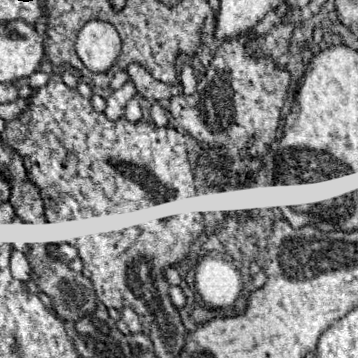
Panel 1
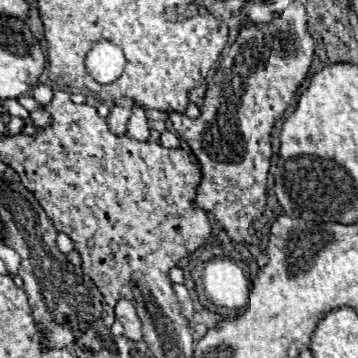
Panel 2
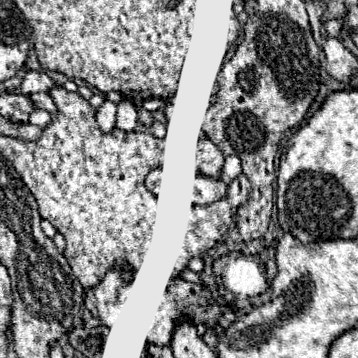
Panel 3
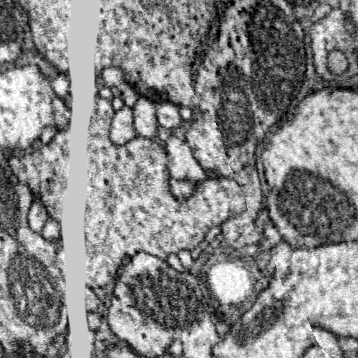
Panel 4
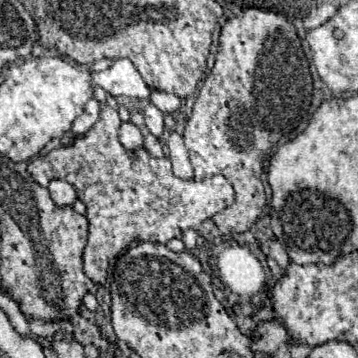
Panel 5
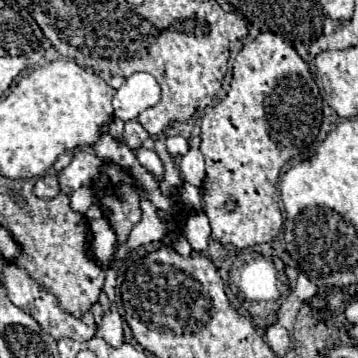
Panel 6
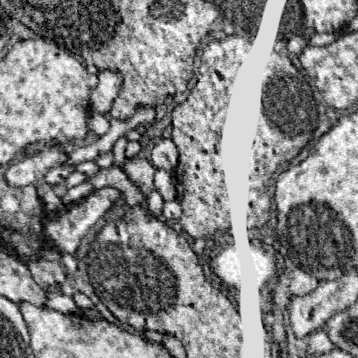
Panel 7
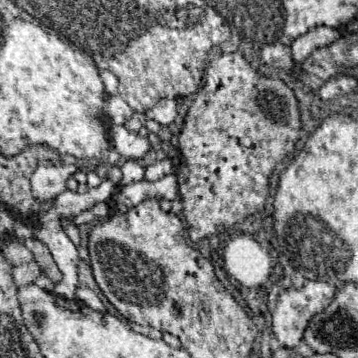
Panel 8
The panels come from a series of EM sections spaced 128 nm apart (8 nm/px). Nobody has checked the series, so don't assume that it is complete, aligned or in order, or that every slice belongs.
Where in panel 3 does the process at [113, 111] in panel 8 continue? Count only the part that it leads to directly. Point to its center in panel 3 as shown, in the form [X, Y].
[36, 82]

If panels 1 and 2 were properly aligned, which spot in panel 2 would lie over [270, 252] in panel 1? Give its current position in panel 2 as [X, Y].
[270, 239]

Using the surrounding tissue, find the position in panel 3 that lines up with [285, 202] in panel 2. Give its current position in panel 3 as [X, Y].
[284, 210]

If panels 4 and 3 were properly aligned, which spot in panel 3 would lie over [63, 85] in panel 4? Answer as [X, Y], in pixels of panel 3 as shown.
[65, 82]

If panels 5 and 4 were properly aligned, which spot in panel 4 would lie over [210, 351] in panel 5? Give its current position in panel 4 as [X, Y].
[201, 354]

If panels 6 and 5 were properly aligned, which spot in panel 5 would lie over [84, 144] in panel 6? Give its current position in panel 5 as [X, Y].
[70, 132]

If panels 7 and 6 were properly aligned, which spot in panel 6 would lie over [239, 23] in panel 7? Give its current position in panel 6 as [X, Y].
[265, 37]

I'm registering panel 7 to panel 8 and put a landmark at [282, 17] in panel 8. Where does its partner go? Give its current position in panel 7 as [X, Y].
[291, 19]

